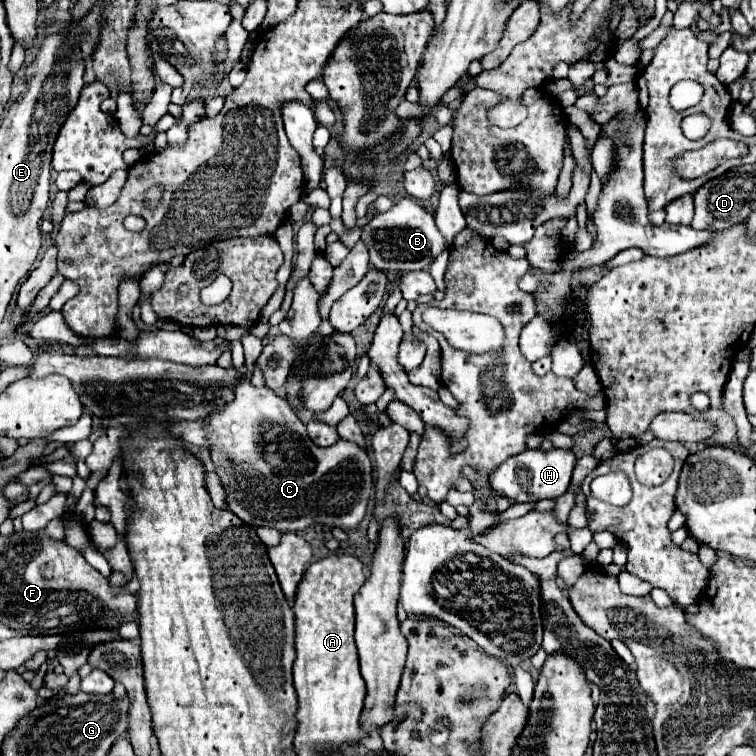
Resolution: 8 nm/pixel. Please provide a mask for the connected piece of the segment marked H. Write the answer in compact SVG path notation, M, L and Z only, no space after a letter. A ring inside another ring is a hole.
M526 449L526 451L522 451L522 455L514 455L514 457L506 459L506 463L502 463L502 467L498 467L498 471L494 471L494 475L490 475L490 485L498 495L510 499L512 503L556 499L556 497L564 495L566 489L570 487L574 465L576 465L576 457L572 451Z

